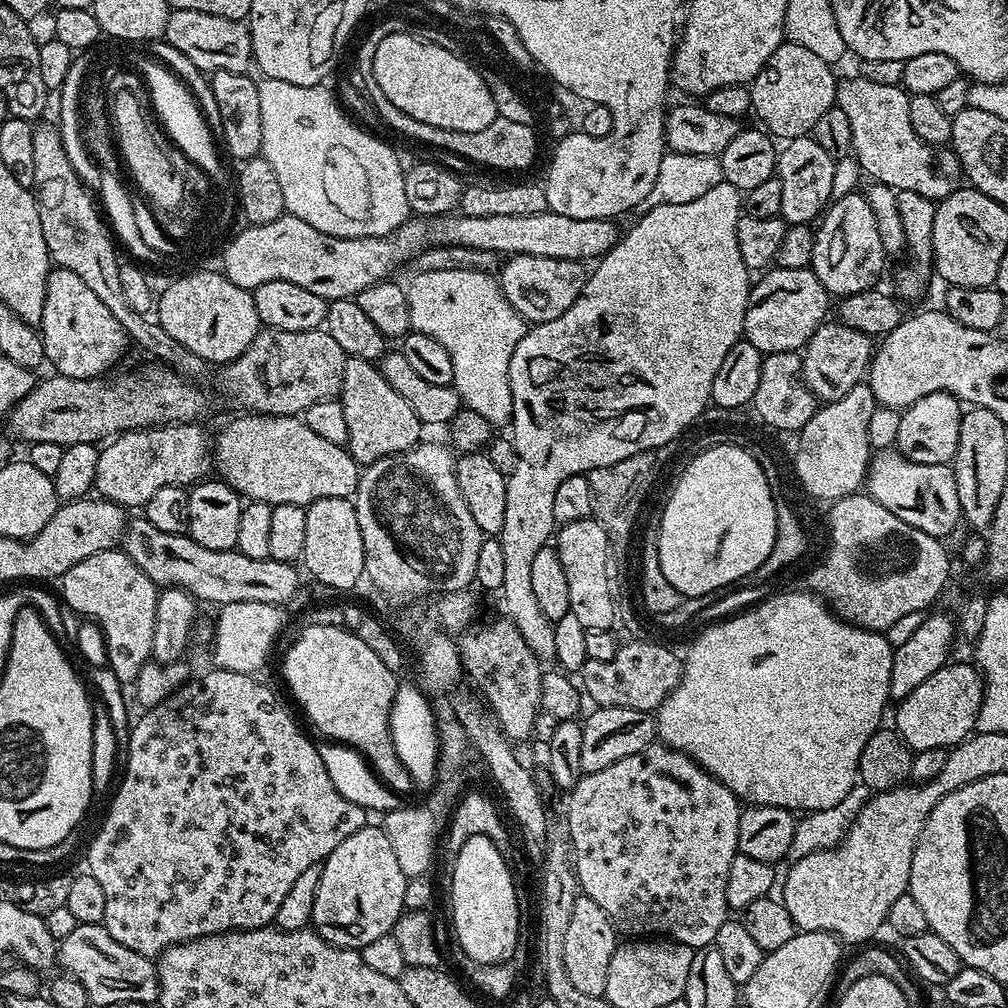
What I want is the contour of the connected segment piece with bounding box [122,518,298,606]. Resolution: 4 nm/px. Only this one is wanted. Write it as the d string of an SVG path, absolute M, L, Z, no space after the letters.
M129 519L122 550L161 589L182 588L197 601L223 606L230 602L266 602L282 606L296 592L298 574L292 564L246 558L238 551L206 550L187 534L166 534L149 520Z

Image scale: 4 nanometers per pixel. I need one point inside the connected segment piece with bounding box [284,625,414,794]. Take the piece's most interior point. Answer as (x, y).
(347, 692)

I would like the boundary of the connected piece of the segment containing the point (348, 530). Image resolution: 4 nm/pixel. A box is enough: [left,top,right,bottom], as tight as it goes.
[302,498,365,592]

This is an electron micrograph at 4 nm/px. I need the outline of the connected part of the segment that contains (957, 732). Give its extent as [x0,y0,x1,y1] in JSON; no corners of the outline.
[895,662,984,753]

